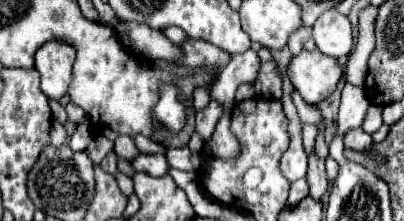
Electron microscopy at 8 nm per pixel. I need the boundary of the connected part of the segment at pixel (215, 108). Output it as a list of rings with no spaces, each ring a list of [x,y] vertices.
[[[211,99],[205,109],[201,109],[201,111],[195,113],[195,121],[197,121],[195,129],[199,131],[199,135],[203,137],[203,141],[207,141],[211,137],[211,133],[215,129],[215,123],[221,117],[221,113],[223,113],[223,109],[221,109],[221,105],[215,99]]]

